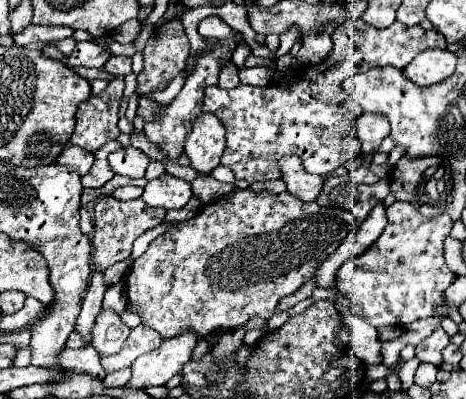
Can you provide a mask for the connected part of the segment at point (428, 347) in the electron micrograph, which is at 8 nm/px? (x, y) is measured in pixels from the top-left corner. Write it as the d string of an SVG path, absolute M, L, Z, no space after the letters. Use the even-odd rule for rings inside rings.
M438 325L430 337L426 337L424 341L420 341L416 345L416 357L420 361L428 361L428 363L440 365L442 363L442 349L450 343L448 339L450 339L448 333Z

